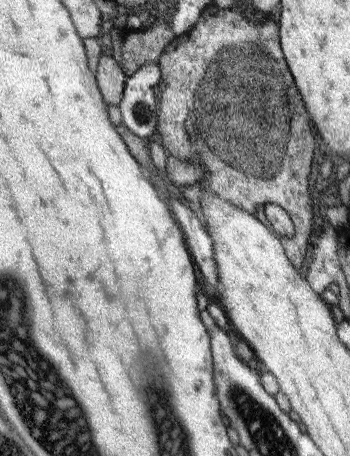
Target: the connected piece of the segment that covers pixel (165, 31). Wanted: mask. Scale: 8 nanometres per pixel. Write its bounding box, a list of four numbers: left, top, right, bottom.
[122,21,176,77]

